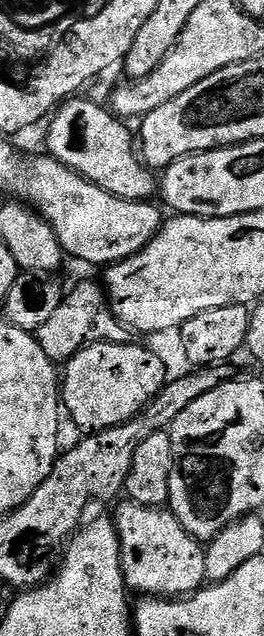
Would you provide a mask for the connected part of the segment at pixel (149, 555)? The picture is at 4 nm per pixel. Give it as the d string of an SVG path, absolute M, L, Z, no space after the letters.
M128 499L122 502L111 520L119 535L126 586L149 599L184 599L202 588L207 581L206 546L192 537L168 508L147 507Z

